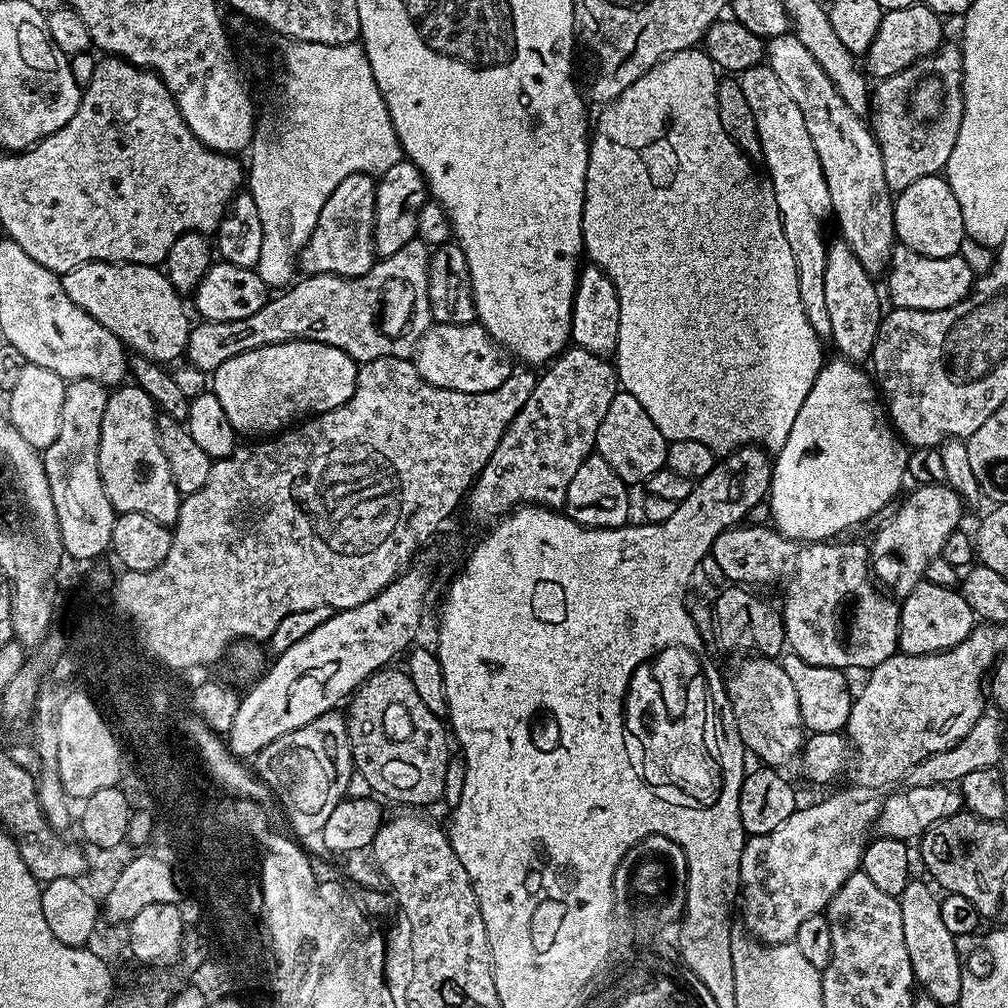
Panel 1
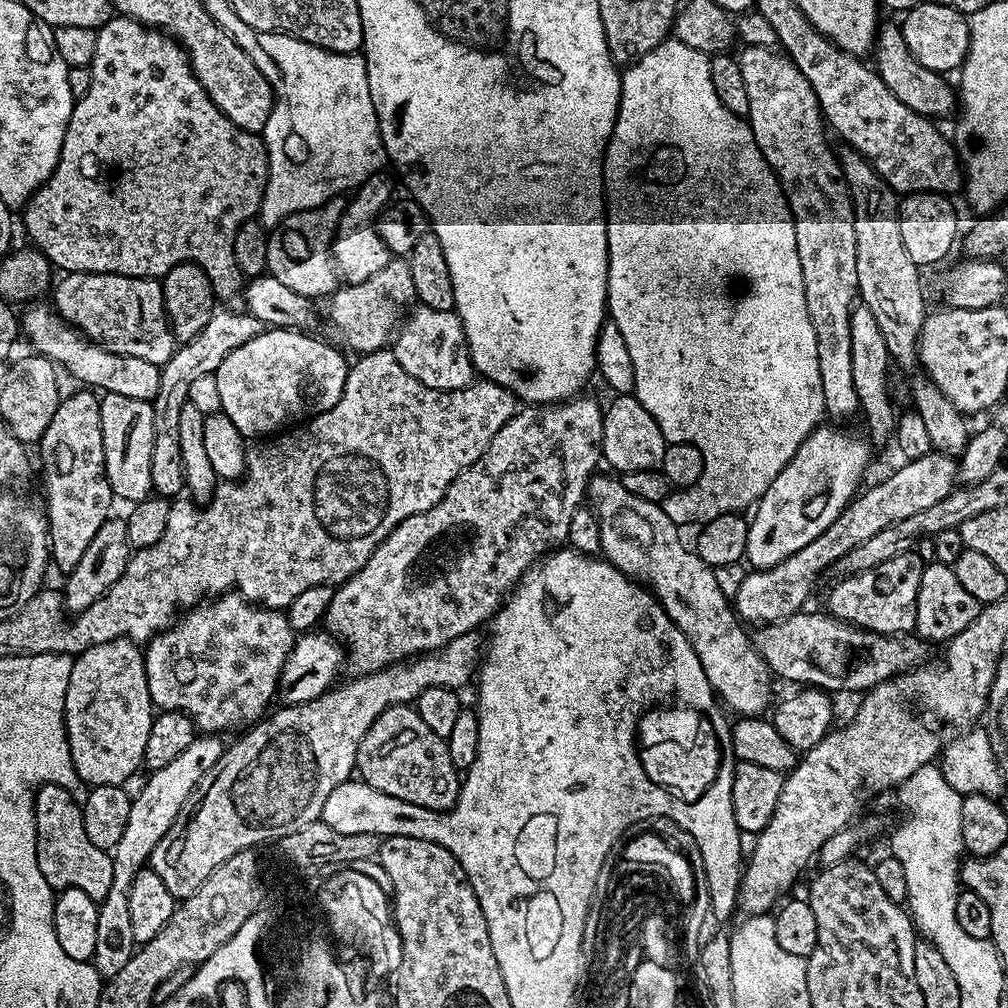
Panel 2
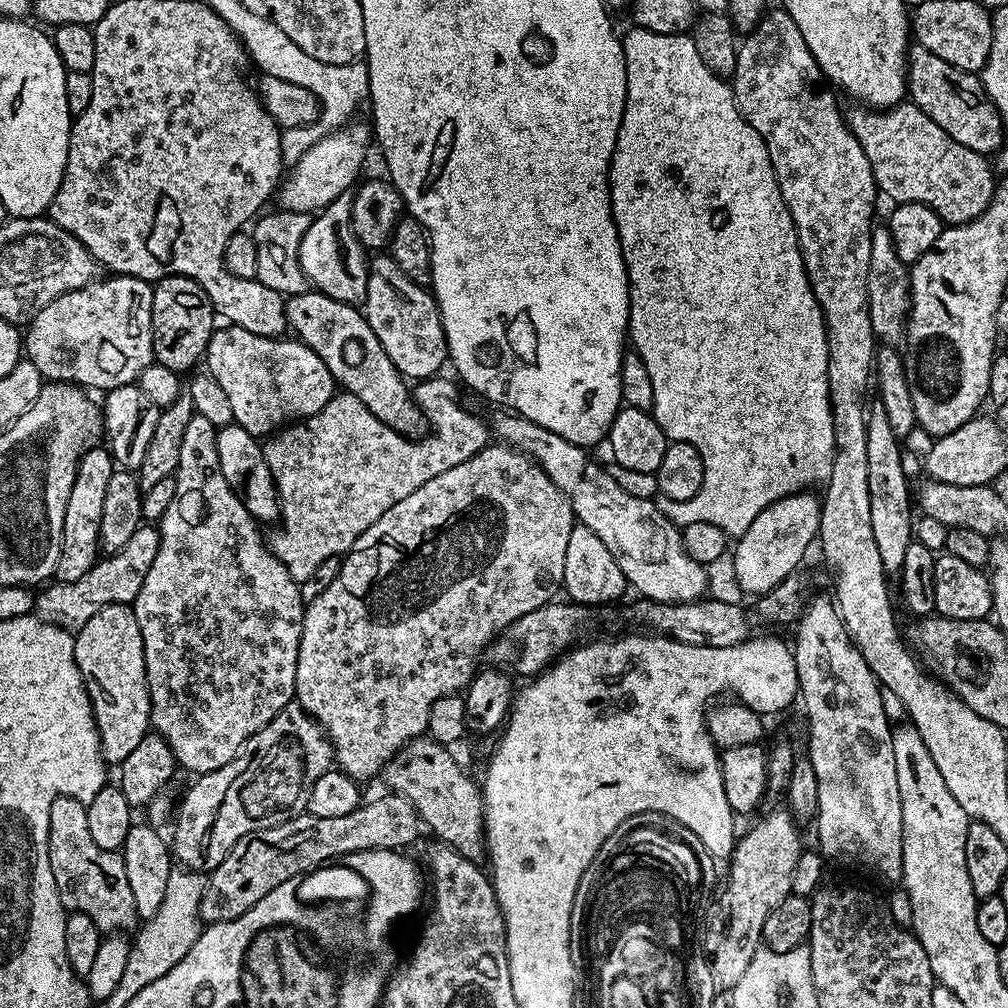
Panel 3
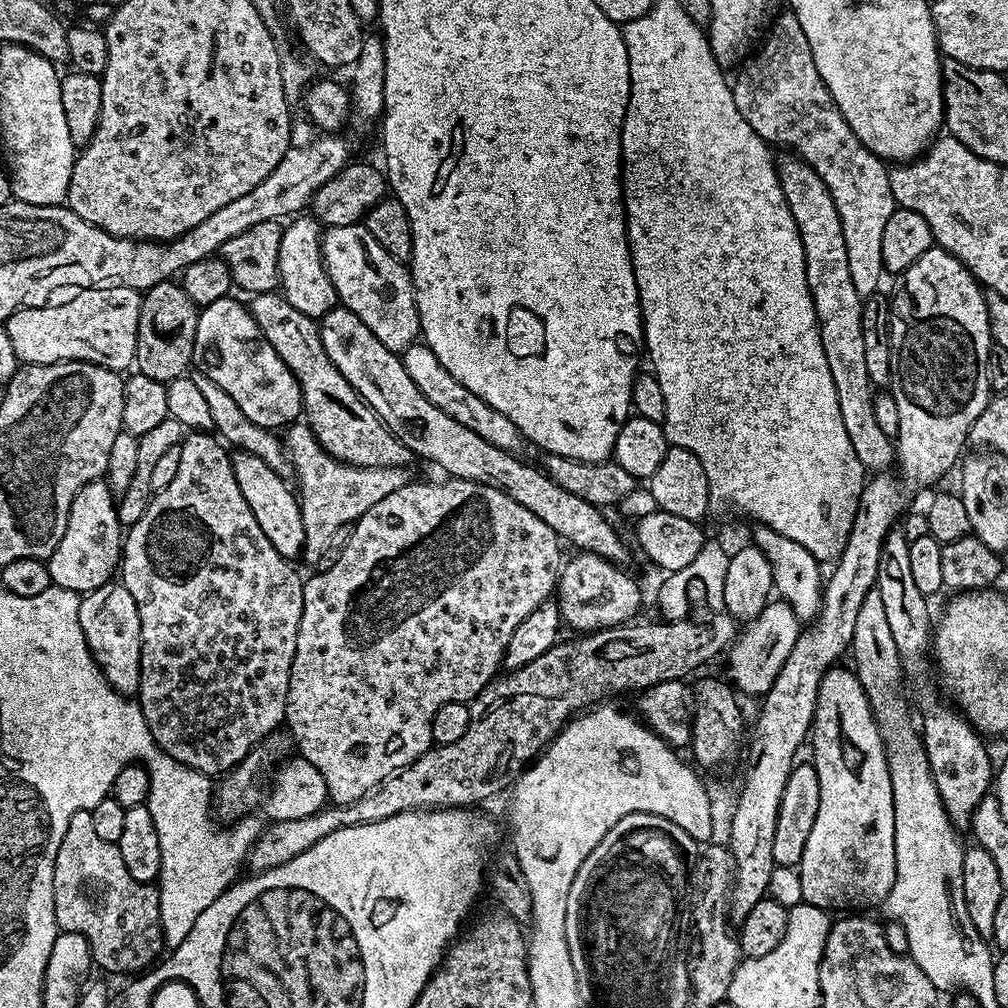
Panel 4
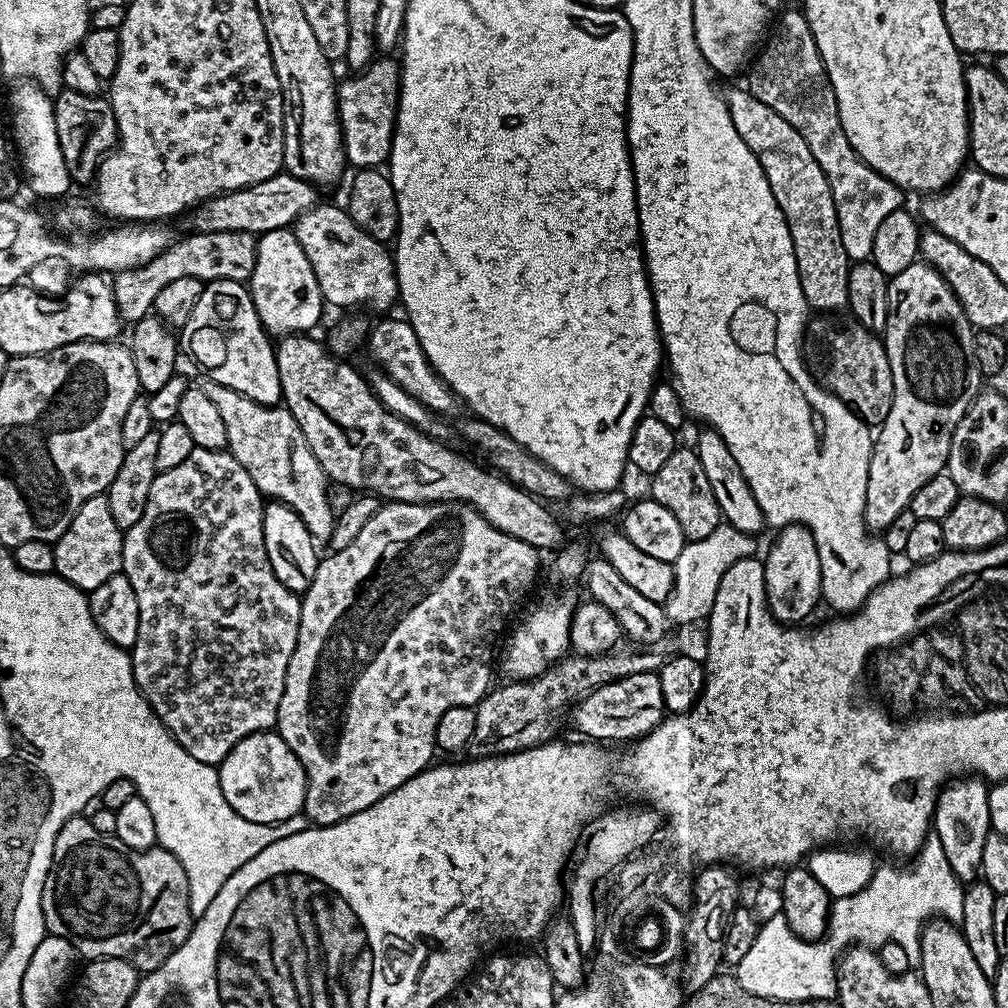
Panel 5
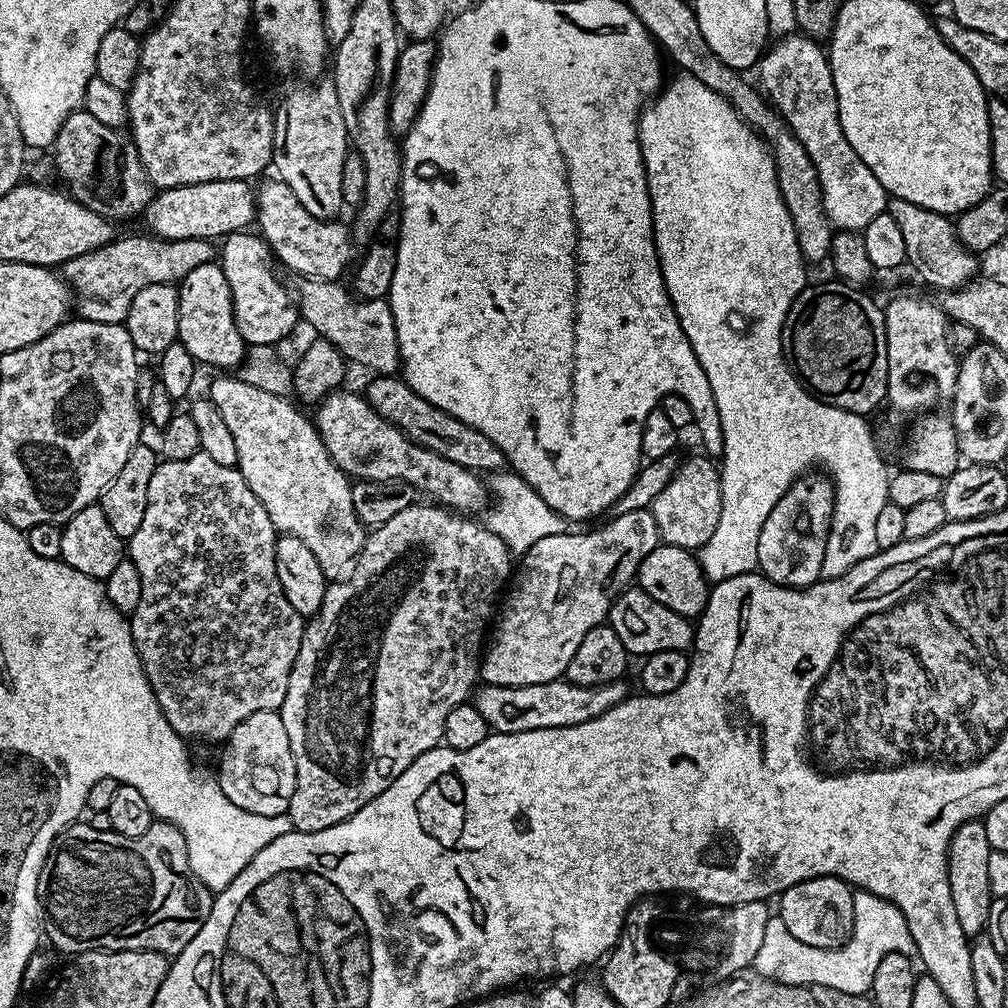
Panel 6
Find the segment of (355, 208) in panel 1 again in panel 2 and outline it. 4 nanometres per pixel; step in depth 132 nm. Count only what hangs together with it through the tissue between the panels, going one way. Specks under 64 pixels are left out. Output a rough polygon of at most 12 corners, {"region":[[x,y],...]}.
{"region":[[343,199],[271,229],[267,275],[309,298],[338,287]]}

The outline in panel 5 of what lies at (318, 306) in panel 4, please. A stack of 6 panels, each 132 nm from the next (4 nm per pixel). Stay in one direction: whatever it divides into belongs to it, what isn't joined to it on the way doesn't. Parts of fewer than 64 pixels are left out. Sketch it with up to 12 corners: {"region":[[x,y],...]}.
{"region":[[291,227],[259,233],[250,281],[269,333],[308,334],[326,309]]}

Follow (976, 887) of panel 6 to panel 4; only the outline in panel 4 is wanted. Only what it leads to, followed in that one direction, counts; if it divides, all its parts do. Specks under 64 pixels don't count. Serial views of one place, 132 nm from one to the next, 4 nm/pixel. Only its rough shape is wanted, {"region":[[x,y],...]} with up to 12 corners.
{"region":[[924,696],[922,739],[954,827],[994,788],[985,737]]}

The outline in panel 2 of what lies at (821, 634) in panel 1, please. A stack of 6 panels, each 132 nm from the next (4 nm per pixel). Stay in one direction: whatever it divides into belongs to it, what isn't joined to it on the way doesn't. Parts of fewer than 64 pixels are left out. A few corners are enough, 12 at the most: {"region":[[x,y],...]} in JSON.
{"region":[[902,550],[828,592],[827,611],[883,636],[916,626],[925,561]]}

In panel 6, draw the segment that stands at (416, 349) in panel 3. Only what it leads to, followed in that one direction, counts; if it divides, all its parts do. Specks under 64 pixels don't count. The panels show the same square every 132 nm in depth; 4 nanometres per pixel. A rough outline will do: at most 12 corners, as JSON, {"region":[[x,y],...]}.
{"region":[[278,178],[261,179],[256,219],[297,277],[339,281],[354,240],[314,218]]}

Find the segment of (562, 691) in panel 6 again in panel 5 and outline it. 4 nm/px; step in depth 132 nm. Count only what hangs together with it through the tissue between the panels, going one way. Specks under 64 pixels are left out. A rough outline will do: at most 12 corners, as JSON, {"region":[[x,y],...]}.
{"region":[[656,672],[600,686],[570,709],[592,742],[635,742],[665,715]]}

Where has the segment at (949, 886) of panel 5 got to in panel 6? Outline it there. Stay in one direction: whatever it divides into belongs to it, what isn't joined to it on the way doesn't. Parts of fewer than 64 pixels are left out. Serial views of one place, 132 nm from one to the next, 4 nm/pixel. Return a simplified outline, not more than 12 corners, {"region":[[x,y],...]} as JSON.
{"region":[[860,890],[852,936],[818,949],[778,914],[752,965],[760,976],[871,993],[886,954],[912,956],[902,910]]}

